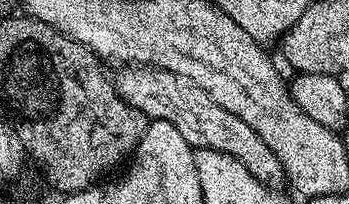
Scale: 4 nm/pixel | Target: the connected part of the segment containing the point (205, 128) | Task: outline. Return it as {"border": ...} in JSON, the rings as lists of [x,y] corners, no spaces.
{"border":[[[131,64],[123,68],[119,78],[117,77],[117,89],[129,105],[136,106],[148,119],[165,120],[173,124],[173,128],[177,128],[177,132],[185,136],[192,148],[220,150],[231,154],[238,162],[245,164],[245,168],[249,168],[254,178],[261,180],[266,186],[279,188],[284,185],[283,165],[273,148],[269,148],[269,144],[265,144],[265,140],[261,140],[261,136],[257,136],[257,132],[253,132],[253,128],[245,124],[245,120],[221,108],[221,104],[217,104],[217,100],[213,100],[209,92],[205,92],[205,88],[193,84],[193,80],[162,70],[160,66]]]}

